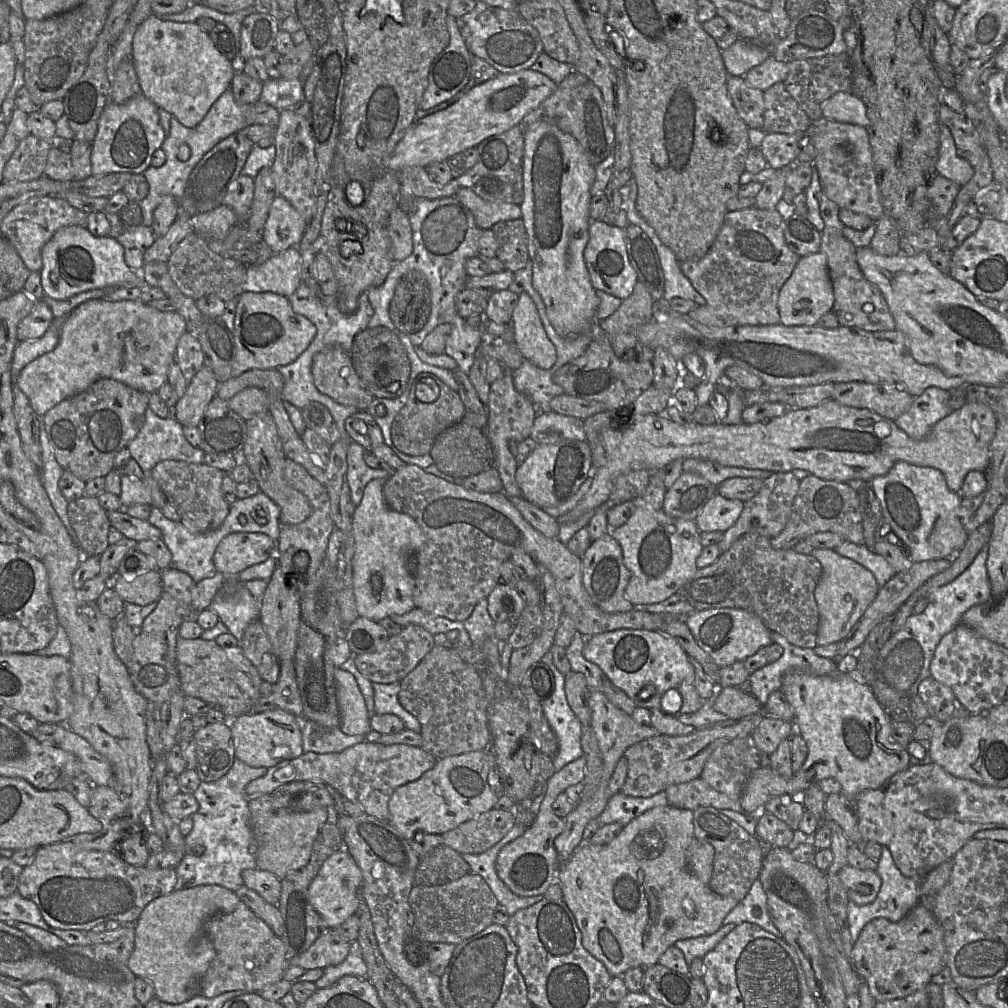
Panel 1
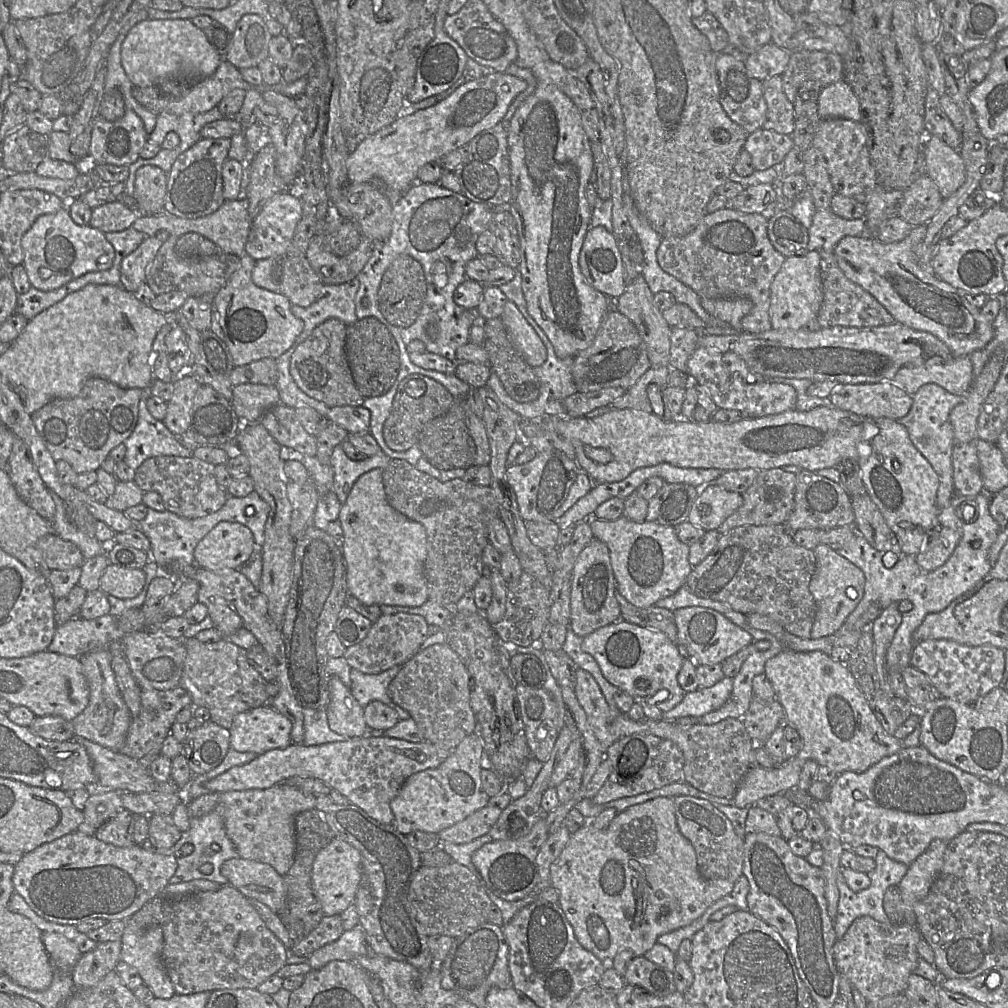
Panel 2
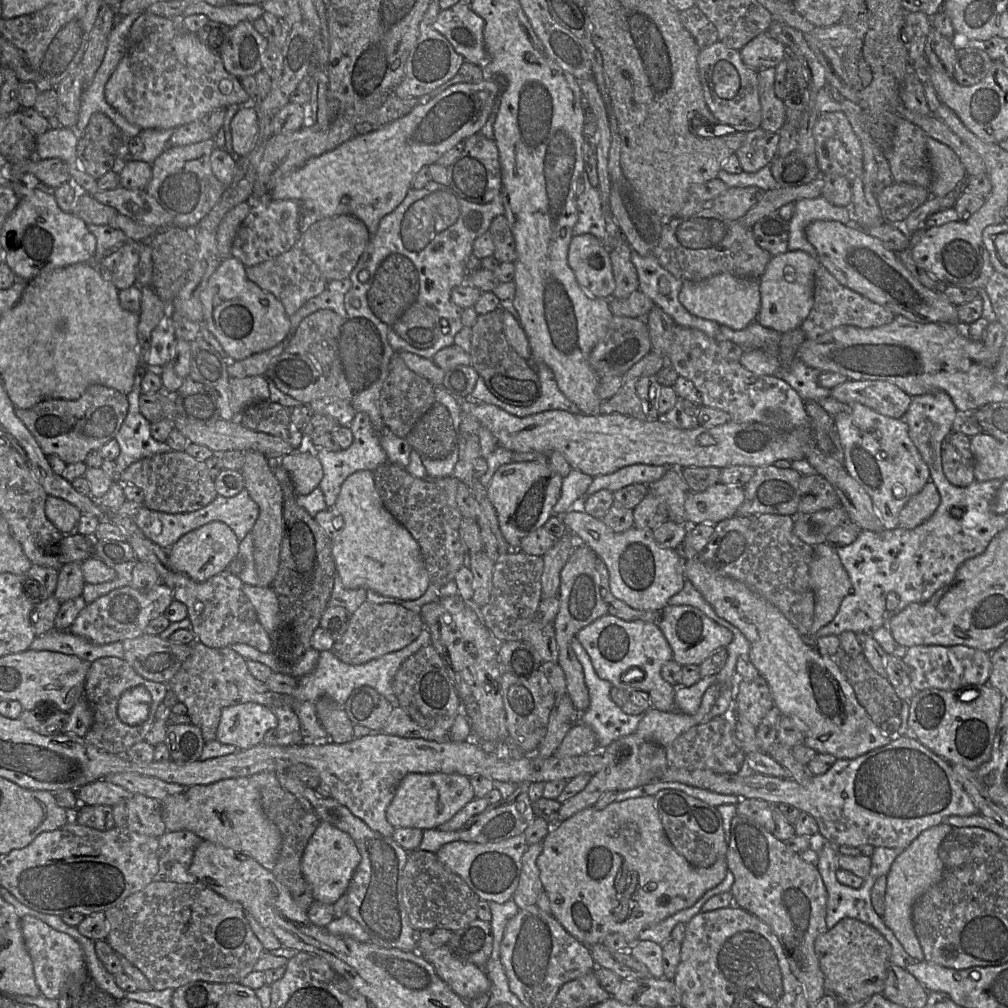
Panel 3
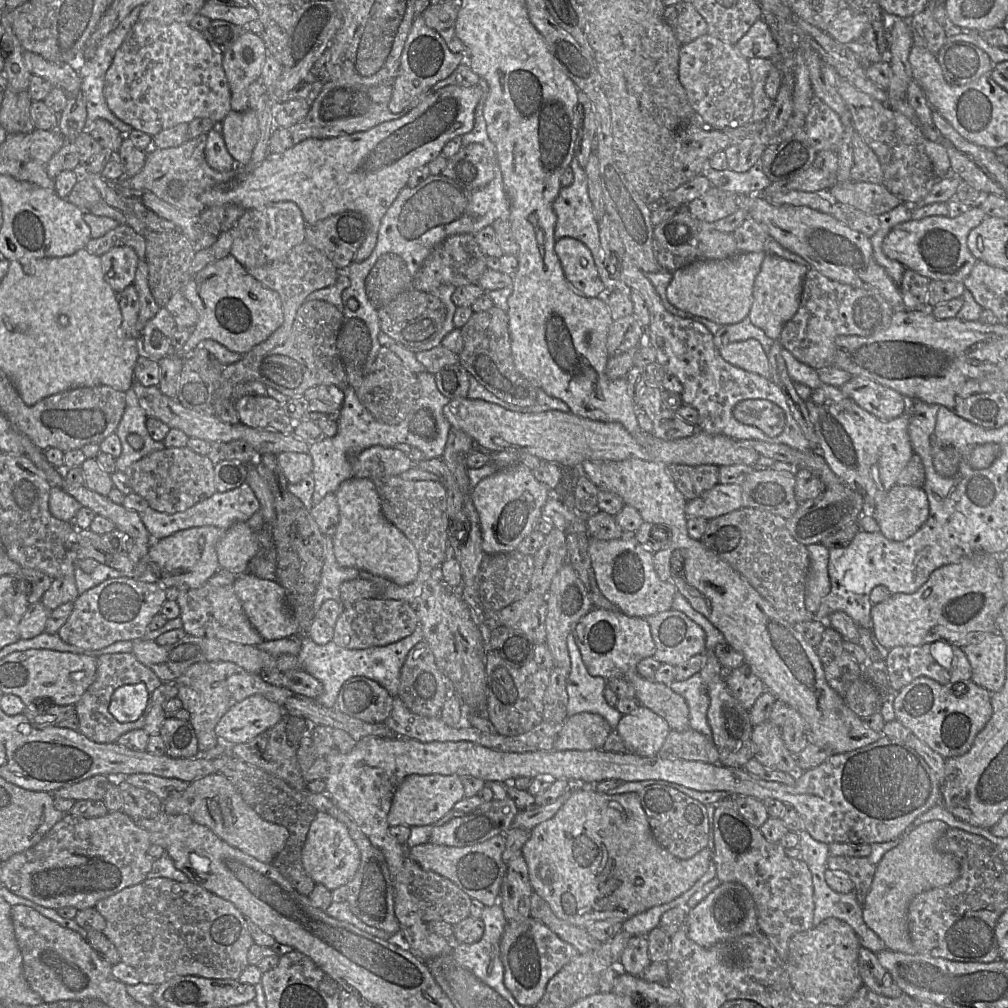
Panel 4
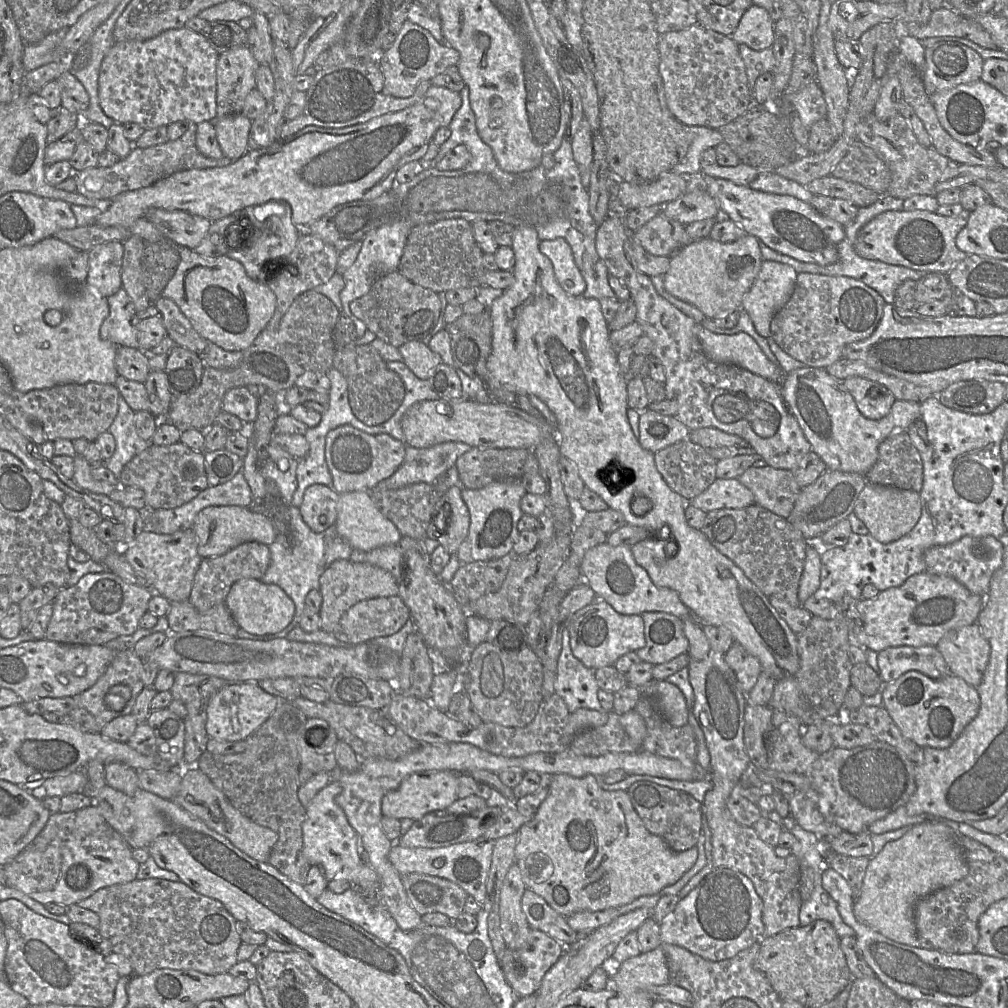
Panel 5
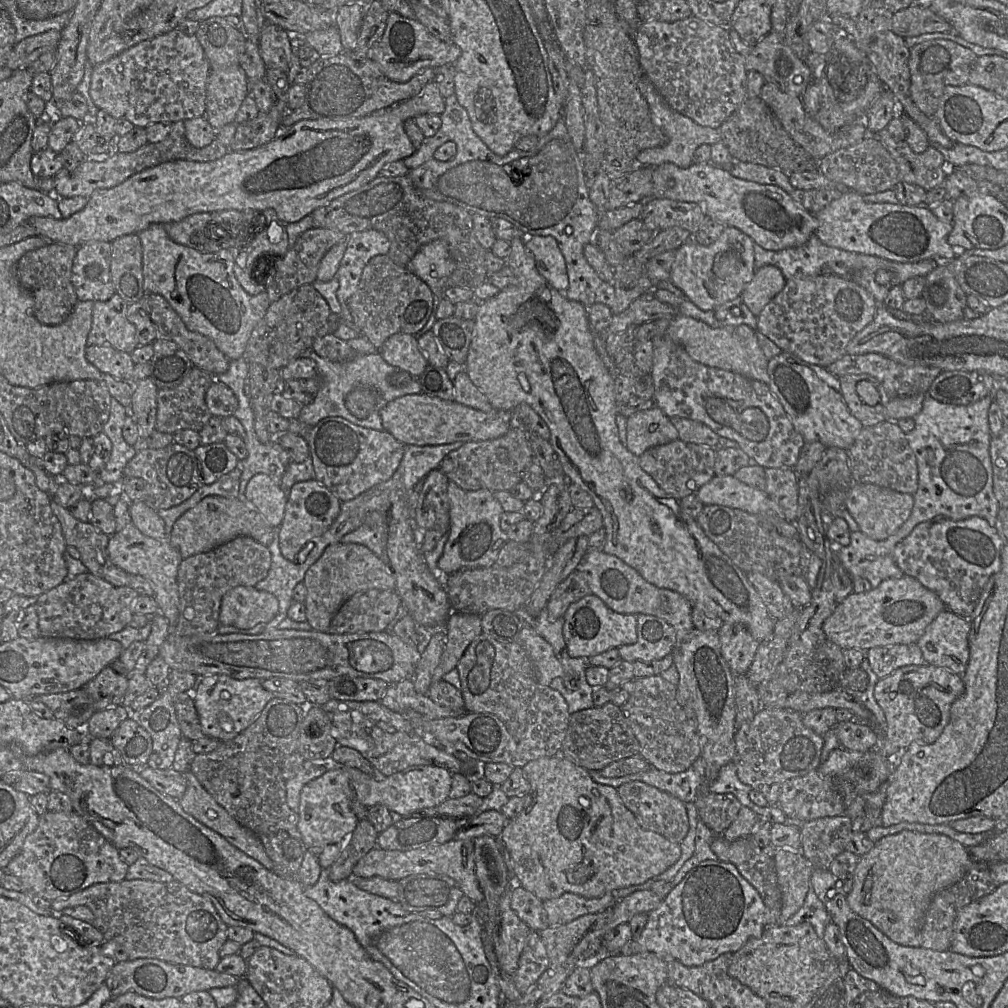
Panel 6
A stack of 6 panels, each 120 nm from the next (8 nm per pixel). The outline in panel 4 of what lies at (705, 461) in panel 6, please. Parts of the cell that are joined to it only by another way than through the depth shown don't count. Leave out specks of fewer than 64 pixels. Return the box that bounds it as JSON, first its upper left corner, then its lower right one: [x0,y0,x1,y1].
[667,464,719,501]

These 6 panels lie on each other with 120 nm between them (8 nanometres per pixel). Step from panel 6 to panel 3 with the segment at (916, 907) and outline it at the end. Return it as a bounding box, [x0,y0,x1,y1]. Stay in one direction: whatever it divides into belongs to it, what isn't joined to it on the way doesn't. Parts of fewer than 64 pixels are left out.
[881,823,951,961]

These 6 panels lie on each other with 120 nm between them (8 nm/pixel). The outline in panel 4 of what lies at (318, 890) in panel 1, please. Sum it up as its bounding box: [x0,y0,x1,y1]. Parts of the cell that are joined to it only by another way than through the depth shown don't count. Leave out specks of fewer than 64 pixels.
[302,811,361,891]

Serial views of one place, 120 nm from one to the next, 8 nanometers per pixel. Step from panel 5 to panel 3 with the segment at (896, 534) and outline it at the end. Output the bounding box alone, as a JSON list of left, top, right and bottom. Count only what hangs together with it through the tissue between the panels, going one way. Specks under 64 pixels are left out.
[898,481,939,530]

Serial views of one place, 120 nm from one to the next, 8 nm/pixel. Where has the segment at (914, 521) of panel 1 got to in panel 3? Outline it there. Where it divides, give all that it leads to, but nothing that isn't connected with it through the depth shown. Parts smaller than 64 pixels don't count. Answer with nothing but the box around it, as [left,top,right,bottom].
[833,403,930,529]

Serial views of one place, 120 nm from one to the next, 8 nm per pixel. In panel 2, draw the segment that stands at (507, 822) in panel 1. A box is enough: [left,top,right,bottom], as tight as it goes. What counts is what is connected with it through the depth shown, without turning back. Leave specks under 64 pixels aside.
[438,805,502,844]

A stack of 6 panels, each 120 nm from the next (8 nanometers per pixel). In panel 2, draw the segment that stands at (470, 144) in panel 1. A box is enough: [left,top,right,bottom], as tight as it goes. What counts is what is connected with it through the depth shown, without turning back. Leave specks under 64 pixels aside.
[347,72,528,203]

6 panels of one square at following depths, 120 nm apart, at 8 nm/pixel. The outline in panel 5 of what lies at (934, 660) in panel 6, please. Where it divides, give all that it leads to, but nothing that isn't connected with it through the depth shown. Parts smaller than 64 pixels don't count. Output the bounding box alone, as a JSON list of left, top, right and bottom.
[935,623,990,688]

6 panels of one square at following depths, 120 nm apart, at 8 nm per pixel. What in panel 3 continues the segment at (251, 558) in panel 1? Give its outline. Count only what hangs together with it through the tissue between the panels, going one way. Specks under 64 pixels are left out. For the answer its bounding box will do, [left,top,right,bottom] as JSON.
[168,521,240,582]

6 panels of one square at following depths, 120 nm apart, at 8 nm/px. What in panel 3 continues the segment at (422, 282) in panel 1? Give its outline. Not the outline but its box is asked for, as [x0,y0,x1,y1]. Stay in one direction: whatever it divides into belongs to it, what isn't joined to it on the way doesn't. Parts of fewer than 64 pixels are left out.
[367,253,419,327]

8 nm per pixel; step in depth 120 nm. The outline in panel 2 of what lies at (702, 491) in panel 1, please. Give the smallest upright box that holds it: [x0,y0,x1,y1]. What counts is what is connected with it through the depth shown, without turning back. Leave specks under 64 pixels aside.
[647,483,701,527]

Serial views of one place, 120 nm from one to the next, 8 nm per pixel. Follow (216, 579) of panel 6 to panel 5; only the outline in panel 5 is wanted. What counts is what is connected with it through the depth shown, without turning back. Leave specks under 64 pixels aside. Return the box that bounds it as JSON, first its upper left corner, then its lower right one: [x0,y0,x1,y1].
[188,542,271,612]

